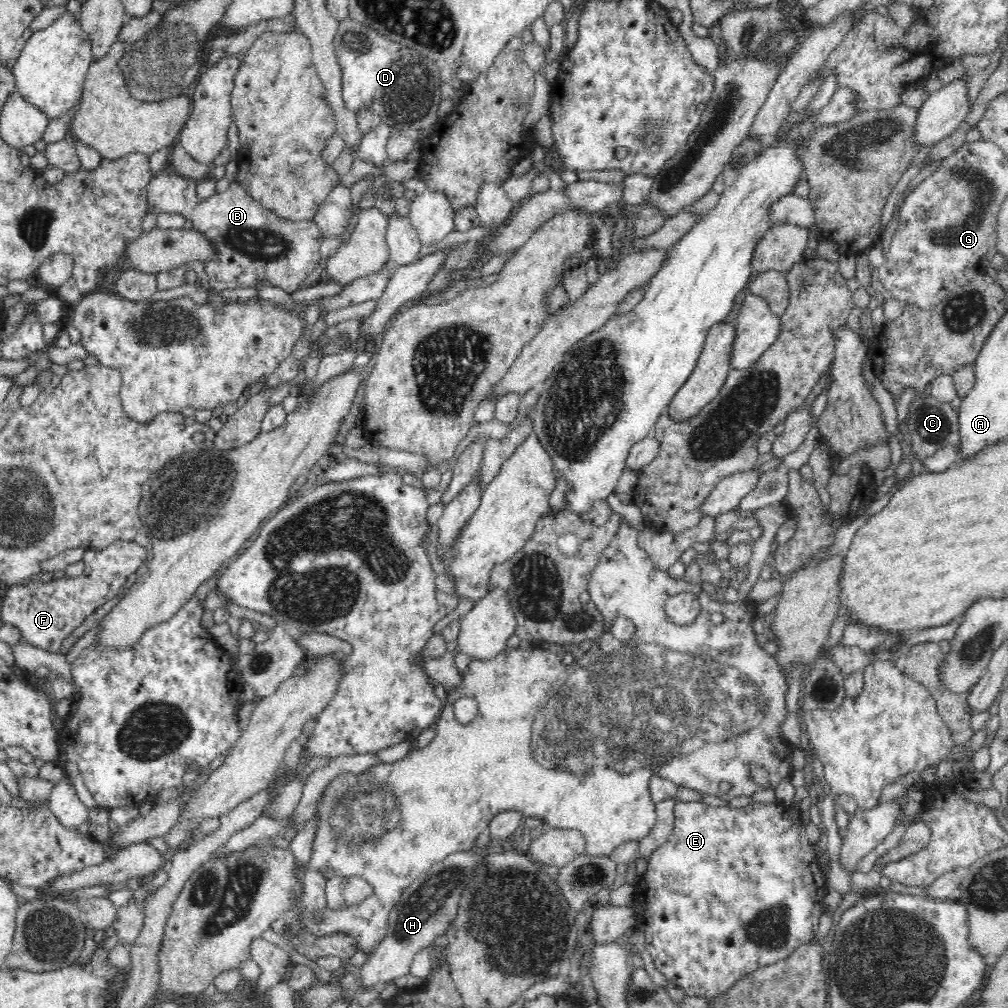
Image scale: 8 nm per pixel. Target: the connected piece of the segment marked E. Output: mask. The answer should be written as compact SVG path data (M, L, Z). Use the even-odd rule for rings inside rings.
M704 801L680 802L673 806L675 826L667 838L667 841L658 846L654 852L647 857L647 870L639 881L637 891L633 896L633 909L635 910L635 928L644 931L646 950L649 952L656 970L661 972L670 982L671 986L684 988L687 996L701 997L706 999L718 998L723 993L732 990L738 981L746 978L760 968L766 968L771 964L778 963L790 955L804 943L814 938L818 930L822 913L823 895L825 885L822 881L822 871L816 855L816 846L810 842L804 829L806 821L801 813L793 806L780 802L770 804L758 804L754 802L756 810L740 808L740 824L738 824L738 810L722 810L716 806L708 805Z

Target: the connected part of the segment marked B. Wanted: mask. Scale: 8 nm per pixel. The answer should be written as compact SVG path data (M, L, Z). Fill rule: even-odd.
M160 172L149 182L149 212L176 213L186 216L194 228L203 232L217 249L216 258L202 265L208 283L216 293L227 289L264 286L280 288L288 294L299 289L299 284L314 272L320 260L323 238L313 219L289 221L254 200L237 182L230 183L226 192L210 196L200 202L196 196L198 182L176 174Z

